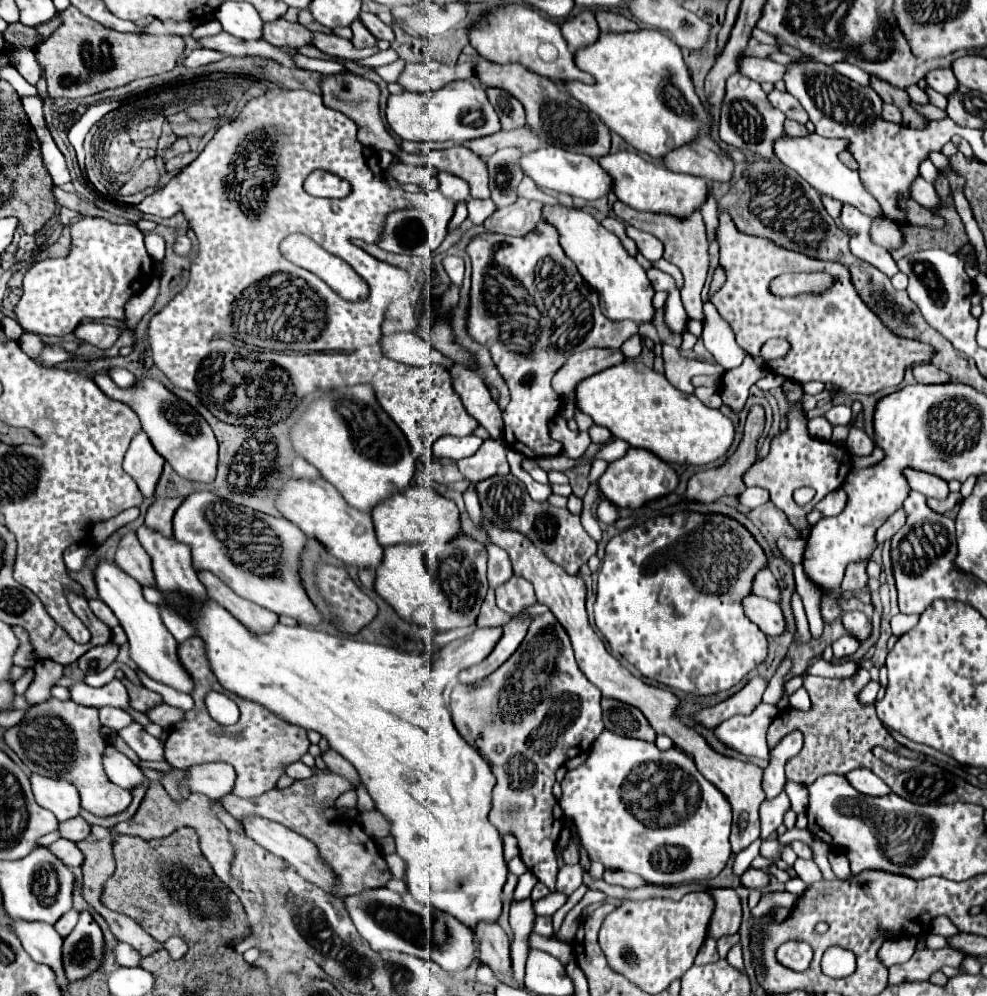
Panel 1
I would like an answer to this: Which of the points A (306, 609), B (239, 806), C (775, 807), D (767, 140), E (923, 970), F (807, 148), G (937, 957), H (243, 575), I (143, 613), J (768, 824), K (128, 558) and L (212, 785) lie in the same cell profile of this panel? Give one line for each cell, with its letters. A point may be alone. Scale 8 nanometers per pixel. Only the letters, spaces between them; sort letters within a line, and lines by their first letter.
A H
B
C J
D
E G
F
I
K
L

